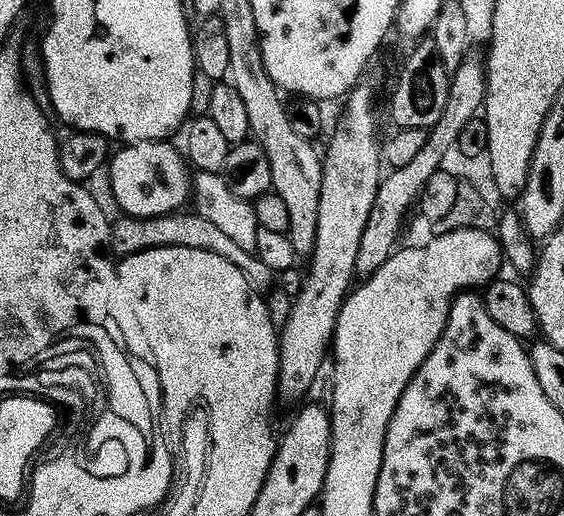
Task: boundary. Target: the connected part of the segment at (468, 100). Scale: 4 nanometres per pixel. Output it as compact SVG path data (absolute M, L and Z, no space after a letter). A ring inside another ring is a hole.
M470 51L466 54L460 67L450 79L448 91L448 103L436 119L436 123L428 131L424 147L420 147L419 154L404 167L390 169L378 183L376 199L372 199L372 212L368 214L368 220L364 223L364 232L360 234L360 248L356 250L355 274L359 278L371 277L376 270L384 267L386 260L391 257L394 250L399 248L398 235L402 231L402 223L406 219L406 212L412 209L417 202L424 183L441 167L444 151L457 142L460 130L464 123L468 123L486 104L486 63L483 54Z

